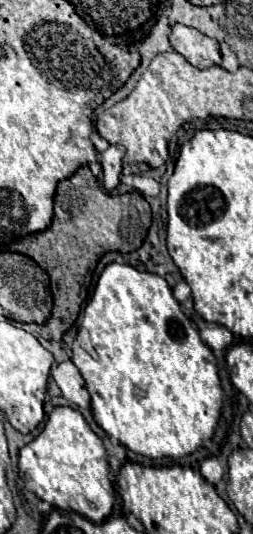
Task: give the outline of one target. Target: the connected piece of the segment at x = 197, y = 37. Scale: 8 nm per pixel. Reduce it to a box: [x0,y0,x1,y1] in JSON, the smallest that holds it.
[170,24,222,68]

